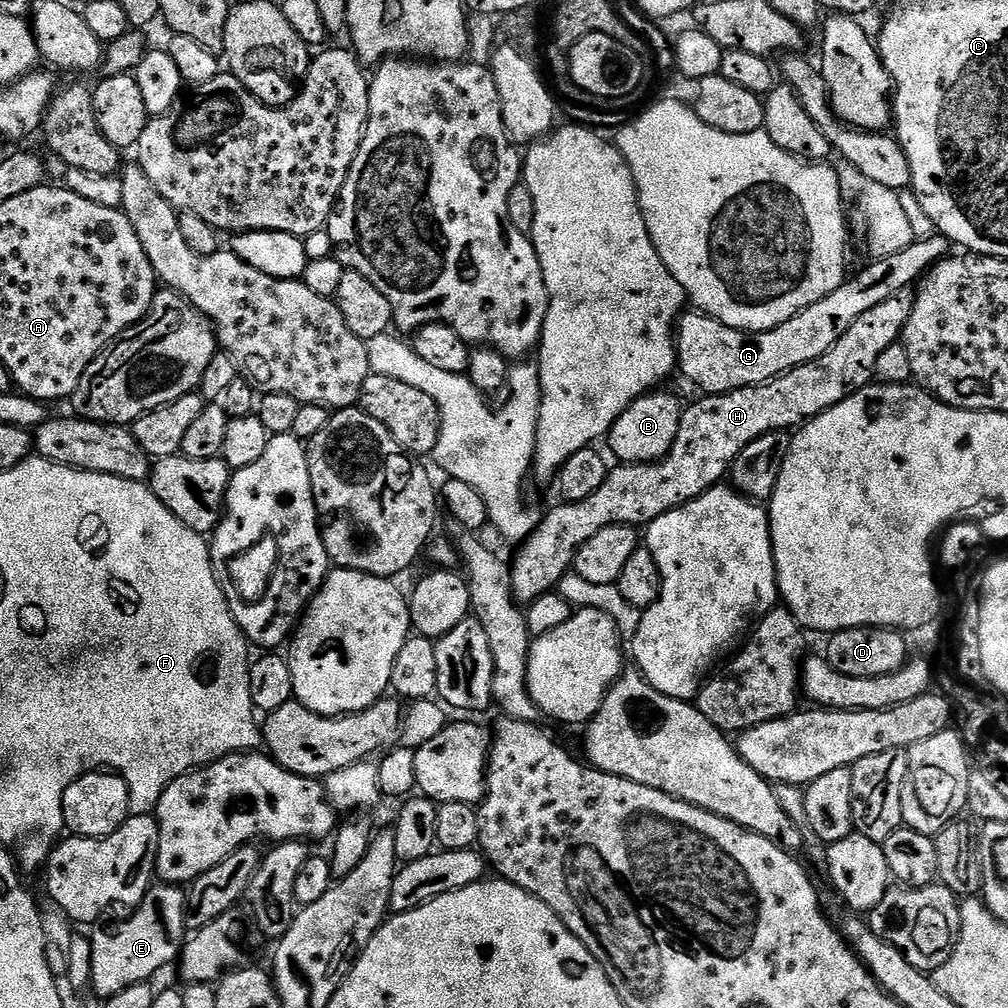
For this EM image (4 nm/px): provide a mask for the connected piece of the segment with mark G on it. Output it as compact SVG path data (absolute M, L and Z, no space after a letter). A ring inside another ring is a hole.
M939 234L931 235L925 240L913 240L906 250L898 250L898 254L868 262L872 264L866 265L857 276L849 275L838 290L814 302L814 306L796 312L790 322L782 322L782 326L774 326L774 330L743 332L699 311L685 311L674 333L679 375L684 375L694 387L701 388L701 393L720 396L723 392L768 384L798 366L814 362L814 358L822 358L822 354L826 354L826 350L830 350L830 346L834 346L866 310L874 310L878 302L886 302L886 298L909 291L953 251L952 241Z

